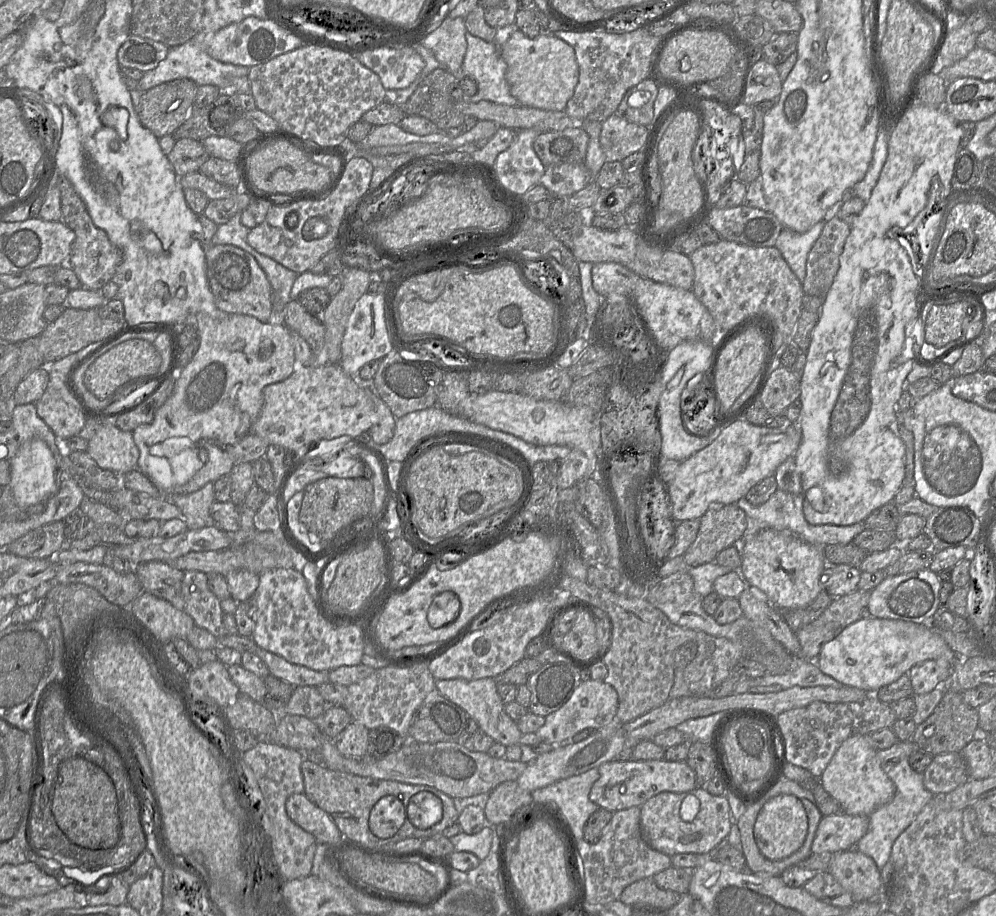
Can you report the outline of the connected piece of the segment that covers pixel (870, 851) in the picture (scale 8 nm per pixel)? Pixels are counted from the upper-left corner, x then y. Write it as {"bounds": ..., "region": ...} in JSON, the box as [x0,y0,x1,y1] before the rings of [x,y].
{"bounds":[853,759,933,869],"region":[[[908,759],[898,762],[886,773],[895,786],[895,795],[889,803],[881,806],[868,817],[868,830],[853,848],[871,857],[879,869],[889,861],[895,840],[913,823],[933,797],[923,784],[924,775],[914,771],[909,766]]]}

